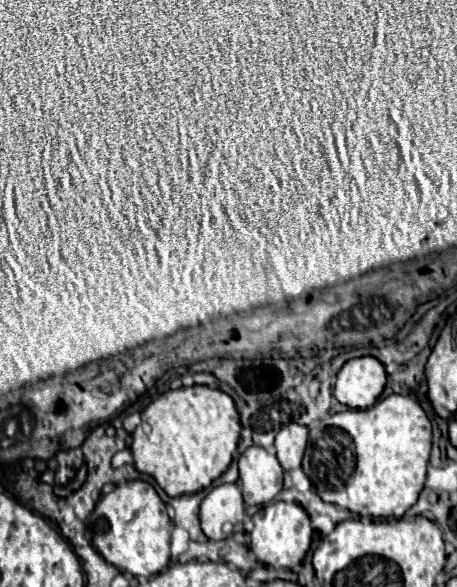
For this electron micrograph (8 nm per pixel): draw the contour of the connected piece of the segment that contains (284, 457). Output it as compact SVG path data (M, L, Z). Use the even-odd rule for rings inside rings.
M290 423L286 425L274 441L276 447L276 455L280 459L280 465L288 471L288 469L296 469L300 467L304 449L308 443L308 429L304 425L298 423Z

